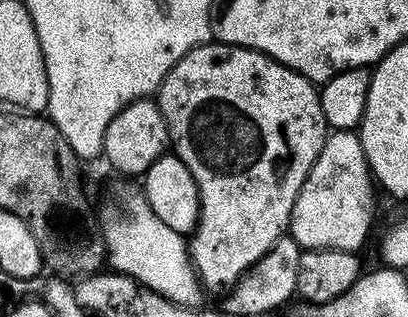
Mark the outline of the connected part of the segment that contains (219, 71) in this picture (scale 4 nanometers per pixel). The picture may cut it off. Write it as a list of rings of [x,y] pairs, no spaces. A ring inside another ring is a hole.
[[[211,40],[202,46],[189,50],[182,59],[171,68],[168,76],[164,76],[162,87],[158,90],[156,101],[160,112],[166,121],[170,133],[170,146],[173,153],[192,172],[196,180],[196,188],[200,192],[200,216],[198,227],[188,242],[190,260],[194,263],[194,270],[198,273],[198,280],[207,291],[221,295],[229,291],[250,271],[251,266],[261,260],[266,253],[277,244],[279,238],[287,233],[292,208],[296,204],[296,196],[300,196],[300,188],[312,168],[316,164],[316,156],[320,156],[320,148],[324,148],[328,127],[324,108],[320,104],[320,90],[313,82],[309,82],[304,75],[296,73],[292,68],[272,60],[258,50],[249,50],[243,46],[227,46],[225,42]]]

